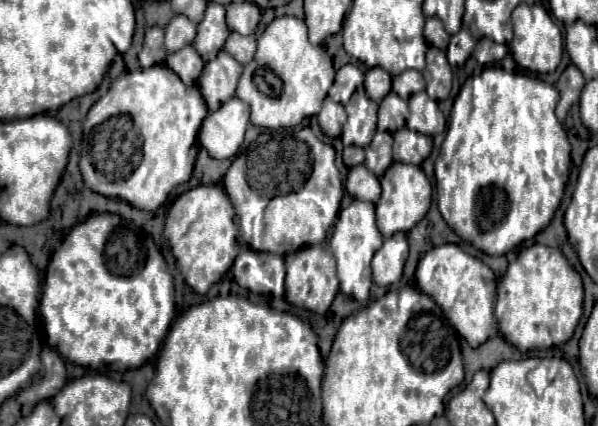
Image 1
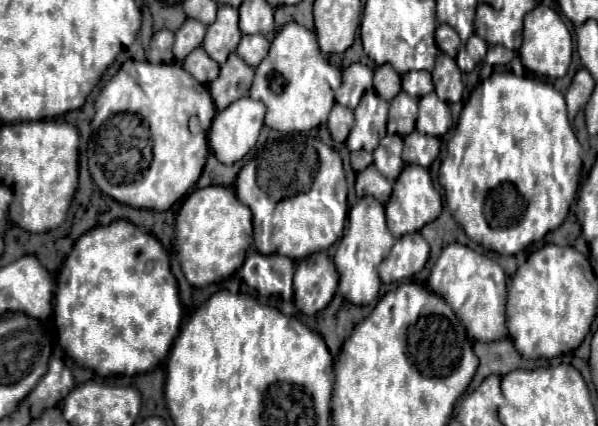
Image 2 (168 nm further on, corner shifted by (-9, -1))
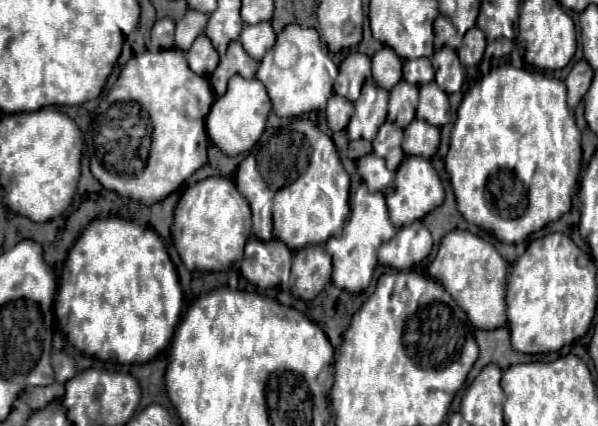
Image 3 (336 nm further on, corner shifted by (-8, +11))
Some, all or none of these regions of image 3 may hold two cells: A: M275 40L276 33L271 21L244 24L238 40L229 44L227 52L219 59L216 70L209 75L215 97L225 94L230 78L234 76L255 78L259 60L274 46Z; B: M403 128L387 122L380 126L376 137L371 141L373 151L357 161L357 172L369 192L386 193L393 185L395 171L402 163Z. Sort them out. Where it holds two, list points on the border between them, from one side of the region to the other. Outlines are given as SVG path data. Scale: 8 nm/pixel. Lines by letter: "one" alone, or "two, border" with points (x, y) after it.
A: two, border (238, 39), (243, 49), (258, 61)
B: two, border (373, 151), (384, 162), (394, 172)

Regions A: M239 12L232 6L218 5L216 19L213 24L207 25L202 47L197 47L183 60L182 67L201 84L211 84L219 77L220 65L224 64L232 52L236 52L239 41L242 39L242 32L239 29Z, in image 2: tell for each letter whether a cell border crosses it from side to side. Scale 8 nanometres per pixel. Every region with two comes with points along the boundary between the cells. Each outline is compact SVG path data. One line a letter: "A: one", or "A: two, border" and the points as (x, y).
A: two, border (202, 46), (210, 56), (219, 65)

